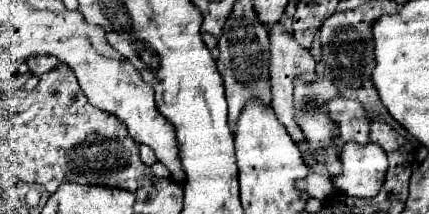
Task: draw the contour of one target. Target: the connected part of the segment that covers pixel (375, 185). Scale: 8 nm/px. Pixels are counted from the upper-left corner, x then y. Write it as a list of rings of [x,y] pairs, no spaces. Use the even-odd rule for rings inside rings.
[[[345,144],[341,150],[343,174],[333,180],[335,188],[353,198],[373,198],[379,194],[387,174],[387,154],[377,144]]]

